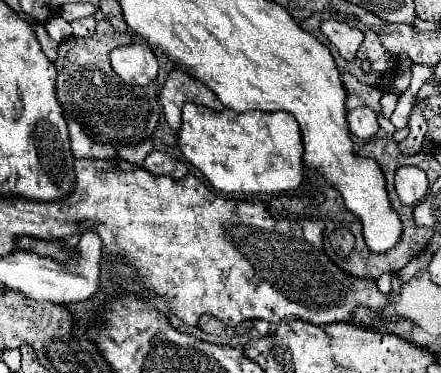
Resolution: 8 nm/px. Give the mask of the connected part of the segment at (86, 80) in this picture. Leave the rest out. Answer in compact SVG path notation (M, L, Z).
M101 19L91 37L69 37L67 41L63 41L57 51L59 57L55 61L55 69L59 73L57 97L67 111L67 117L79 121L79 125L89 137L93 137L93 141L113 145L115 149L137 145L149 139L157 127L161 113L155 83L147 87L133 87L119 79L119 75L111 69L109 53L119 45L129 45L131 41L133 35L129 31L119 33L107 19Z

